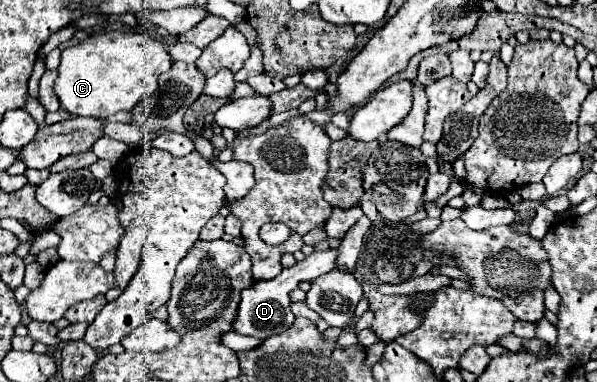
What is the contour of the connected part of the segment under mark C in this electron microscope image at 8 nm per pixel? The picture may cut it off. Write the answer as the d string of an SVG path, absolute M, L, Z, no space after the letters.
M103 32L93 34L79 46L61 52L55 94L61 108L71 116L109 118L117 112L133 110L141 100L157 90L157 78L171 70L171 56L165 44L143 32Z

